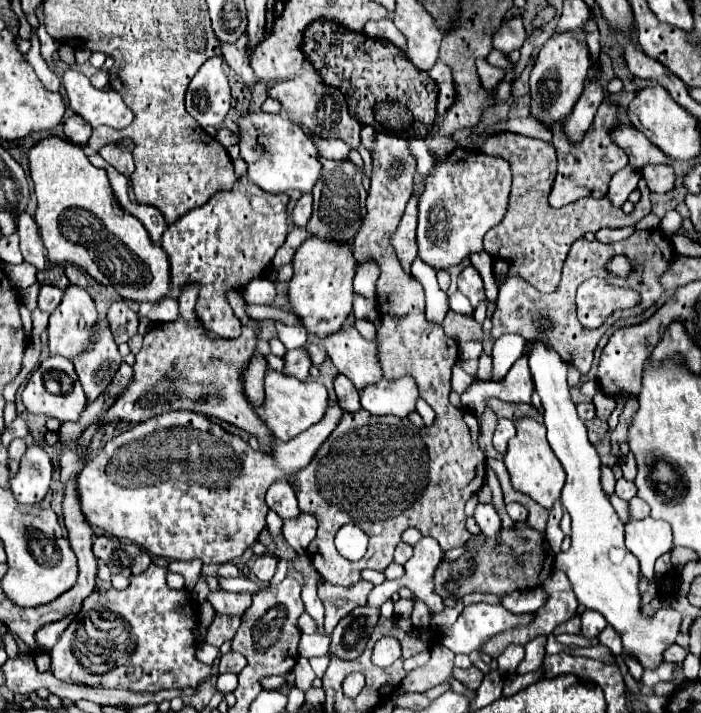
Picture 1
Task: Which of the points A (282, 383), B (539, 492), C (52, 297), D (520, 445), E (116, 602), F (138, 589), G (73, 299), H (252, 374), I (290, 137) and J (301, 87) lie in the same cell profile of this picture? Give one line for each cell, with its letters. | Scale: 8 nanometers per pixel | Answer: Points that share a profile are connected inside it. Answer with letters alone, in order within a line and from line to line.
A
B D
C
E F
G
H
I
J

